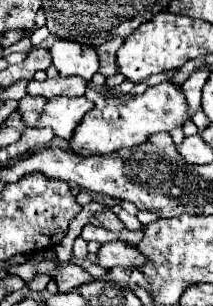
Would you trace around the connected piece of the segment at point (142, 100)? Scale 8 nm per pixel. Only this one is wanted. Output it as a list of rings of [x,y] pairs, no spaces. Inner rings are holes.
[[[171,81],[159,83],[155,87],[149,87],[143,95],[121,95],[121,97],[109,97],[109,93],[87,89],[85,97],[95,103],[95,107],[83,117],[83,121],[77,125],[71,137],[71,151],[83,157],[93,155],[109,155],[123,147],[135,147],[147,141],[149,135],[159,131],[171,131],[175,127],[181,127],[183,121],[187,121],[187,103],[177,85]]]

